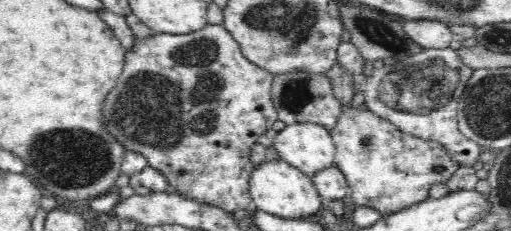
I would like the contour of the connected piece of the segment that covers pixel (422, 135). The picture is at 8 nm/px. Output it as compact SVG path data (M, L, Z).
M350 41L339 44L337 55L336 64L351 74L353 91L362 91L364 93L364 107L369 111L390 121L403 133L408 133L425 141L438 141L447 150L449 157L461 166L471 167L479 160L479 155L484 149L477 142L465 137L458 128L458 115L456 114L458 99L466 88L467 80L471 77L474 69L465 65L459 59L456 49L450 46L445 49L422 49L419 53L411 55L411 57L397 60L395 64L377 64L370 76L365 75L363 72L365 59Z

